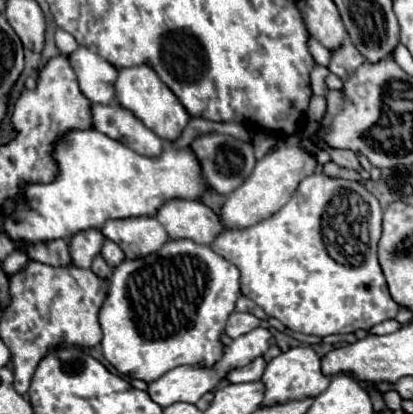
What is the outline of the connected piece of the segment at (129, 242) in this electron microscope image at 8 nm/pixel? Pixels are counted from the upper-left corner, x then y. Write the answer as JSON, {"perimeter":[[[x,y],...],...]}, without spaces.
{"perimeter":[[[150,215],[112,219],[102,227],[102,233],[126,253],[126,259],[146,257],[168,241],[168,233],[162,223]]]}

